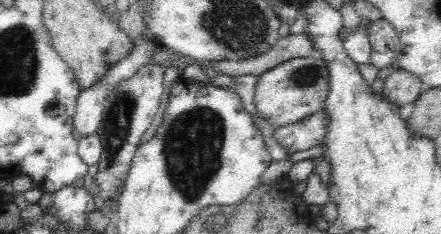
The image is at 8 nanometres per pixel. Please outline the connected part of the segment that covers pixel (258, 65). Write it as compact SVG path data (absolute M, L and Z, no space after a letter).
M306 32L291 34L280 39L267 52L245 58L243 60L221 60L221 62L207 61L218 74L225 74L233 78L247 74L261 76L265 71L275 68L279 64L293 57L309 56L315 50L313 41Z

